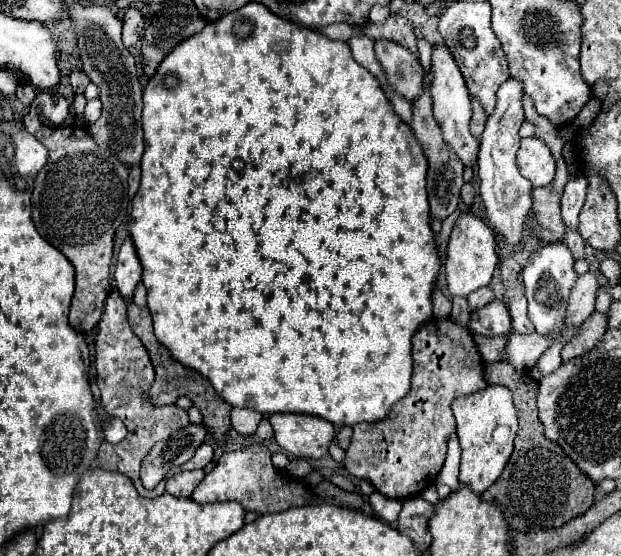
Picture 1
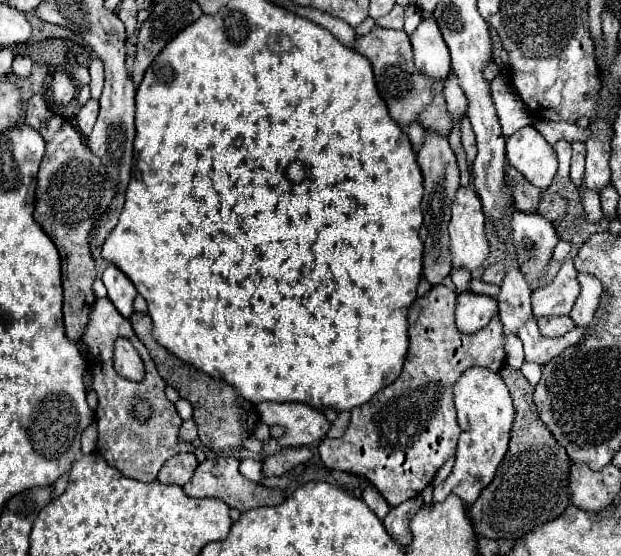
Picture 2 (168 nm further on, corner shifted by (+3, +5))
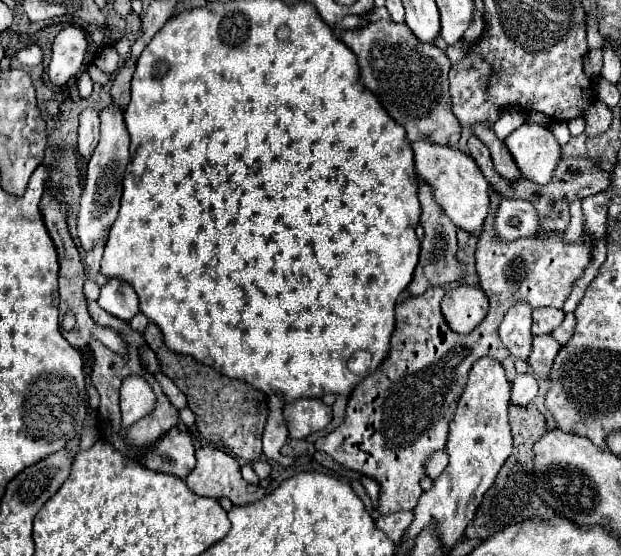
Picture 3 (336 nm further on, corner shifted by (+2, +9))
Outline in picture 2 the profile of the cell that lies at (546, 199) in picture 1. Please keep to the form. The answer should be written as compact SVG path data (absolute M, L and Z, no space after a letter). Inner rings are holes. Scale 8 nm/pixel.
M509 163L505 165L505 175L511 181L511 189L513 189L513 201L515 207L519 211L535 211L539 199L541 199L541 189L533 187L525 177L521 177L521 173L511 167Z

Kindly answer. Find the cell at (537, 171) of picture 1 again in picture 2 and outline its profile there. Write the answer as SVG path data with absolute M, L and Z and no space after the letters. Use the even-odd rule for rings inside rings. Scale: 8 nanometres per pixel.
M523 127L505 145L507 161L535 187L547 189L557 173L555 149L535 127Z

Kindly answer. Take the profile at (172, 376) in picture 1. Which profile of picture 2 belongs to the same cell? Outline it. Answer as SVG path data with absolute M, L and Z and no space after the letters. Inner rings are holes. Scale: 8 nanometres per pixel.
M133 315L131 325L137 333L137 337L149 347L149 353L159 369L159 375L165 379L167 385L175 387L179 391L179 395L183 399L187 399L193 405L193 419L199 427L199 439L201 443L215 451L215 453L223 453L223 451L231 451L231 449L239 449L243 445L243 439L247 439L249 435L253 435L257 423L259 423L259 411L253 403L245 401L227 381L223 379L213 379L207 373L201 373L199 369L195 369L193 365L183 363L181 359L177 359L173 353L169 353L165 347L161 347L151 333L151 317L149 315Z

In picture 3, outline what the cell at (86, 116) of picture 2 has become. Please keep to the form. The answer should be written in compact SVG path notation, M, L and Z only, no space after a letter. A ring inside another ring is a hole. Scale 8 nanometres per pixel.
M88 107L80 113L80 125L78 125L78 153L82 159L90 159L94 147L98 145L100 133L98 133L100 121L98 121L98 113L96 109Z

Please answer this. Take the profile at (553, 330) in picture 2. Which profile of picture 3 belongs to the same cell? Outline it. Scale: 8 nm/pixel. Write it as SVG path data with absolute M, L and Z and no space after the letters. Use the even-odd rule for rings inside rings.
M538 307L534 309L532 317L534 317L534 325L532 325L534 335L544 335L544 333L552 333L564 321L564 311L554 307Z

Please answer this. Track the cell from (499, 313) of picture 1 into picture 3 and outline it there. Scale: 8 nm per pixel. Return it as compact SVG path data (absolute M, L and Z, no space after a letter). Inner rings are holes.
M458 285L444 295L442 313L452 331L470 333L486 317L488 297L480 287Z

